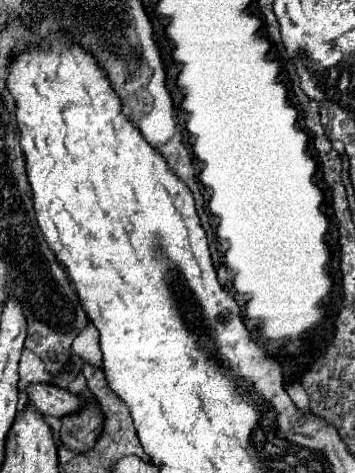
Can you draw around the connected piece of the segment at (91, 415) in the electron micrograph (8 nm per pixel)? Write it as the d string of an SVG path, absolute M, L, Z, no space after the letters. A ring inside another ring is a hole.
M78 393L82 405L80 411L64 415L60 419L62 429L60 429L60 437L66 449L74 451L74 453L86 453L90 451L102 429L104 429L104 411L100 407L100 403L92 397L92 395L84 395Z

